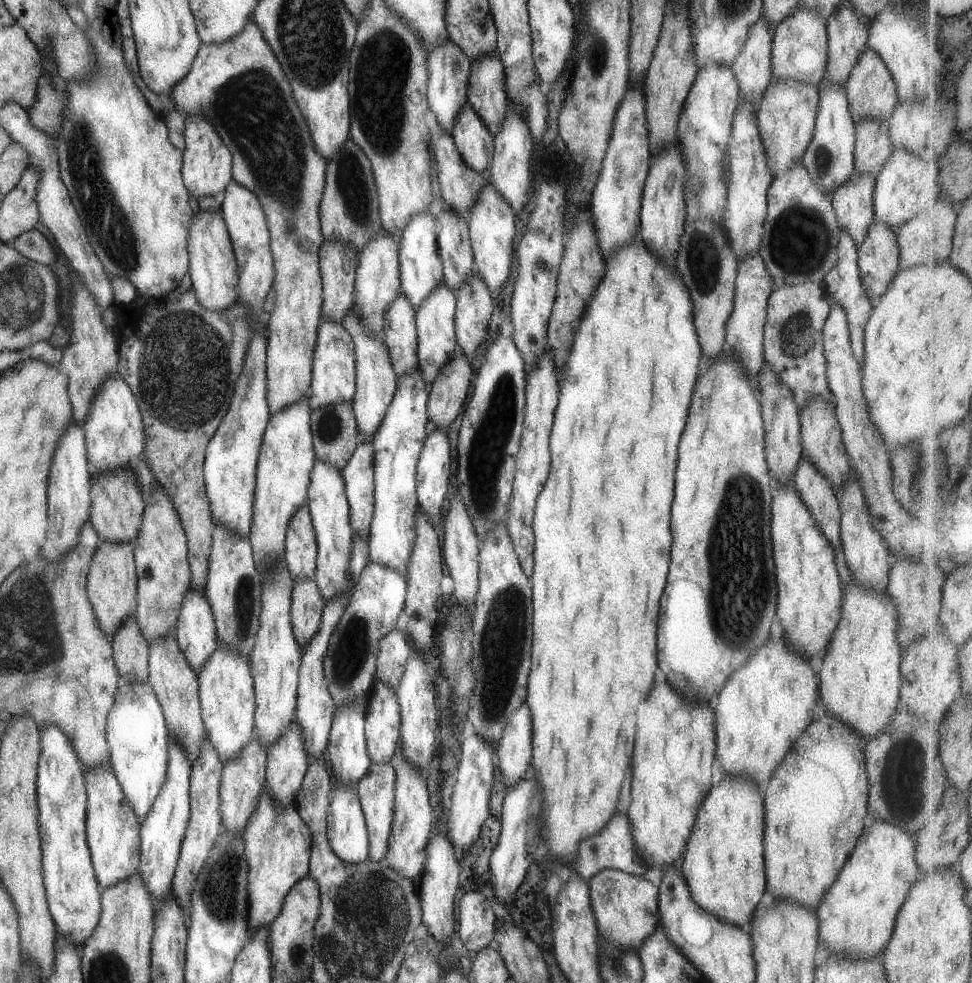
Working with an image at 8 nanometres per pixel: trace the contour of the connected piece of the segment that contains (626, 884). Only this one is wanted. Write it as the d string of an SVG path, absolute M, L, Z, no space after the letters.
M600 870L590 880L590 898L598 930L612 942L638 950L659 925L659 888L644 878L622 874L618 870Z

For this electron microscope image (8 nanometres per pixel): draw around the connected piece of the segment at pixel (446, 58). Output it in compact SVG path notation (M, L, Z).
M448 38L444 44L434 46L430 52L427 52L426 66L428 66L427 101L430 110L436 115L442 130L446 130L452 136L454 120L456 116L460 116L462 106L467 103L468 85L472 72L471 60L462 52L462 48L458 48Z

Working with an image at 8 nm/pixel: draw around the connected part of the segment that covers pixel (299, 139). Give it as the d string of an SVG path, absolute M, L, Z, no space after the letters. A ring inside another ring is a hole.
M252 17L234 38L222 44L201 44L194 57L190 72L178 84L174 84L170 99L176 112L188 116L202 114L220 134L233 156L233 181L246 186L258 196L266 214L270 248L274 258L274 308L266 315L268 340L266 358L266 392L270 415L288 408L300 398L310 396L312 363L318 328L321 322L323 288L319 266L319 252L325 241L322 236L319 211L326 182L326 160L312 142L310 128L296 104L292 86L282 70L274 51L270 48Z

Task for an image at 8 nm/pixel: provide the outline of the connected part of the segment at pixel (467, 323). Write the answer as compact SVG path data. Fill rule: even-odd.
M476 271L458 288L455 297L456 342L462 354L473 359L479 347L486 342L496 302L490 288Z

